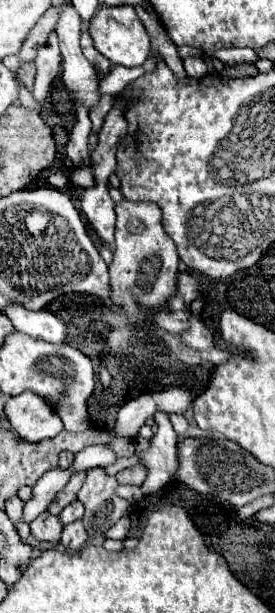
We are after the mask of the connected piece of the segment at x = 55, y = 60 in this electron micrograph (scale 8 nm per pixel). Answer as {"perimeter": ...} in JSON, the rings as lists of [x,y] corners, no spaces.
{"perimeter":[[[55,32],[49,36],[47,44],[37,50],[35,64],[37,64],[37,76],[35,76],[33,96],[39,104],[43,104],[49,96],[49,86],[61,68],[61,50]]]}

